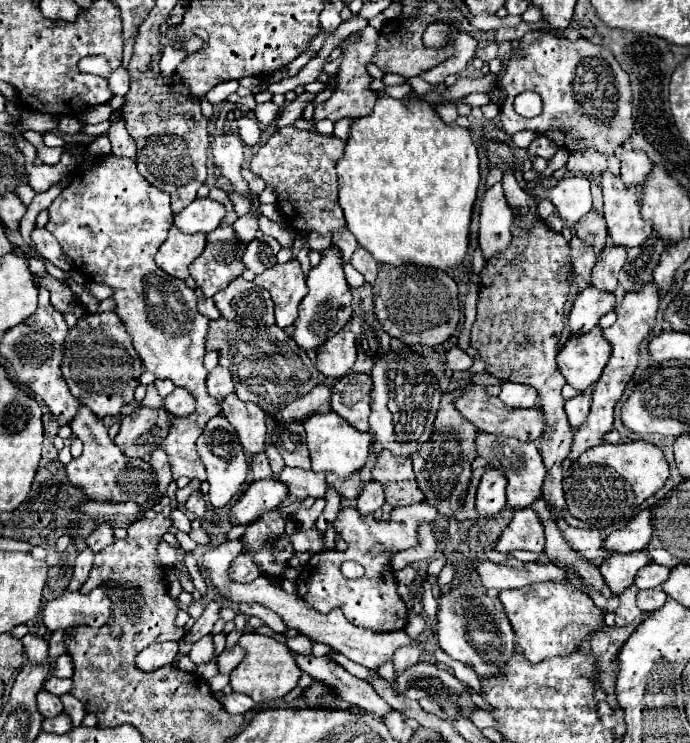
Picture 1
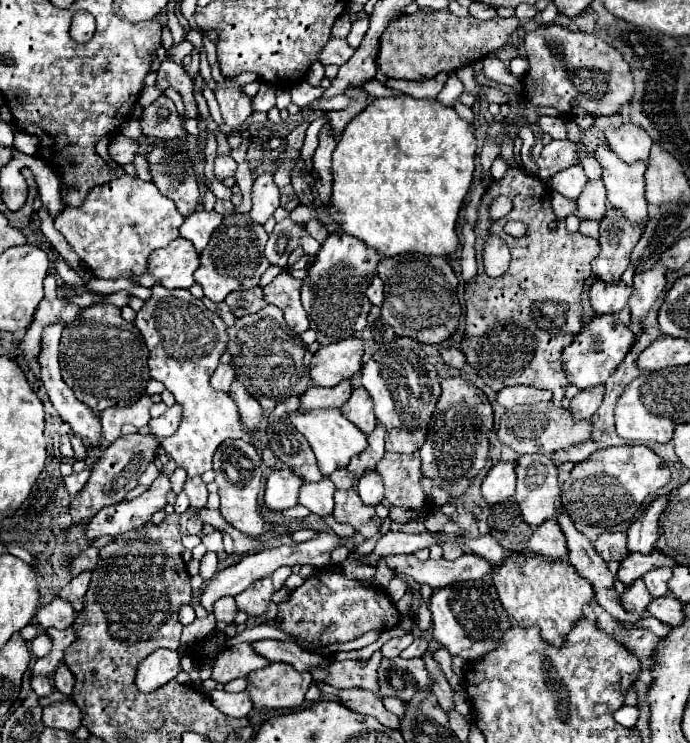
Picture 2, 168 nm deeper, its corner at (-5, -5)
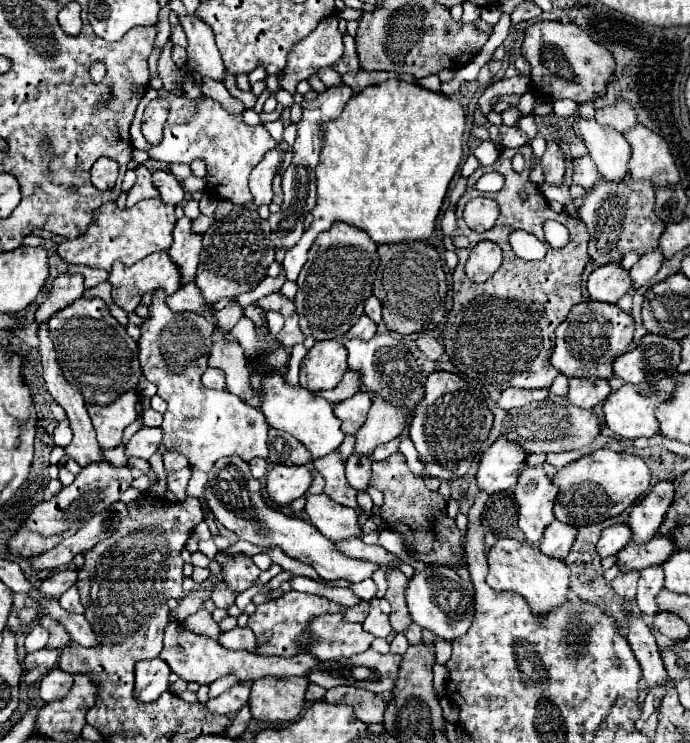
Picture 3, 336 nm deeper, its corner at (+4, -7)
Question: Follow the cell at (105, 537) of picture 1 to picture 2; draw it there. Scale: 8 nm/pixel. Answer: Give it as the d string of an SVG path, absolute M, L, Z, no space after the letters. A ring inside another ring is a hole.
M93 545L87 547L79 557L73 559L73 563L71 563L71 573L77 575L77 573L81 573L81 571L91 571L91 569L95 569L97 557L99 557L99 547L93 547Z

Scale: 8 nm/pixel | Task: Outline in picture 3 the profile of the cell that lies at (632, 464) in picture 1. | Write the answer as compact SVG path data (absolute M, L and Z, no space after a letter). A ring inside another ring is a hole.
M598 449L590 455L580 457L578 461L568 463L554 475L552 483L560 489L554 505L556 519L580 527L620 515L626 507L630 507L640 495L648 491L650 471L646 463L636 455Z

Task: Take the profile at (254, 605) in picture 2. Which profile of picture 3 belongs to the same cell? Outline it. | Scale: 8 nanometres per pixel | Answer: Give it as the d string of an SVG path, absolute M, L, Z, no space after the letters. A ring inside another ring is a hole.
M218 551L214 557L222 567L224 583L234 589L236 593L246 591L252 587L260 575L260 569L252 563L252 557L244 553L222 553Z

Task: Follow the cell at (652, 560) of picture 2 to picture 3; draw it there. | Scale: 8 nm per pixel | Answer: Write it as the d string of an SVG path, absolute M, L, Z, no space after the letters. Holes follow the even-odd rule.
M654 535L650 543L634 543L630 541L618 553L620 571L640 571L652 565L662 565L674 553L674 537L672 535Z

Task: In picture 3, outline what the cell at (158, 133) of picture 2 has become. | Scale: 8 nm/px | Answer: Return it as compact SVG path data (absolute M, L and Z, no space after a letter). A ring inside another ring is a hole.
M164 87L162 89L147 88L146 95L142 97L136 117L130 127L132 143L136 149L144 149L150 153L152 159L166 161L166 163L192 163L196 159L202 159L206 163L206 189L216 197L216 199L226 199L232 201L234 205L248 205L252 195L248 189L248 177L250 171L260 163L262 155L268 149L276 147L276 141L270 137L270 133L262 127L250 127L244 123L242 113L232 115L228 113L218 101L214 99L190 99L184 91L182 93L168 93ZM156 97L166 97L170 102L170 112L168 120L164 126L163 139L160 145L150 145L146 141L142 131L140 131L140 117L144 113L144 107L156 99Z

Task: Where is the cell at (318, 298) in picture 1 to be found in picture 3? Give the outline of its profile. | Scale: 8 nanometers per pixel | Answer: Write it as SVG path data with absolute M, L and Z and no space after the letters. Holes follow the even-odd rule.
M334 223L334 227L316 237L296 281L298 295L294 303L304 335L312 335L316 341L340 339L358 321L366 299L372 295L372 283L380 265L376 247L366 231L348 223Z

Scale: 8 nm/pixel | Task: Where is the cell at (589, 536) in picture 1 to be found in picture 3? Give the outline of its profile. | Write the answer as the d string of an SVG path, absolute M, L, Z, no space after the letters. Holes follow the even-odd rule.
M616 523L610 525L602 531L600 541L598 541L598 555L600 557L610 557L616 555L620 549L624 549L630 541L630 527L626 523Z

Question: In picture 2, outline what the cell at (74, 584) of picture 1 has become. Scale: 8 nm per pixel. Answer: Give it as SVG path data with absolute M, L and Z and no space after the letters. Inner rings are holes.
M83 571L83 573L75 575L71 579L71 583L59 591L59 597L69 601L75 607L75 611L81 611L83 609L83 597L87 593L89 581L91 581L91 571Z

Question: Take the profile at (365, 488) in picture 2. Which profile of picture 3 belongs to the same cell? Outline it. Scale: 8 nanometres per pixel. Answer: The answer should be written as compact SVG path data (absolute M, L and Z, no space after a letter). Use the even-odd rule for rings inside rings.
M350 455L346 459L346 479L348 483L358 489L358 491L364 491L368 487L368 481L370 481L370 465L372 465L372 459L370 455Z

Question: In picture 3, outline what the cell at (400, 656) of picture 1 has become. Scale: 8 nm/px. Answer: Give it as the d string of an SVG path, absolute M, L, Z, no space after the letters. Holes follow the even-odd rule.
M396 633L394 639L390 641L390 653L398 653L398 655L404 655L408 649L408 639L404 637L404 633Z

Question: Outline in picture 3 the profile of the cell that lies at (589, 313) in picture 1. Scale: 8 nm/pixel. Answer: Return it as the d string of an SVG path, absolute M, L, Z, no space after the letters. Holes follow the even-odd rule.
M620 263L602 265L594 269L588 279L590 299L602 303L616 303L630 289L632 289L630 275Z

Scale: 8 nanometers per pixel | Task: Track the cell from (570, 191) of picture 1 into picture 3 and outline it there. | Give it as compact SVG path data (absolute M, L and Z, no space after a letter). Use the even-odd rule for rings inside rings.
M548 141L548 147L540 159L540 165L548 183L554 183L554 185L562 183L564 169L566 169L566 155L556 141Z

